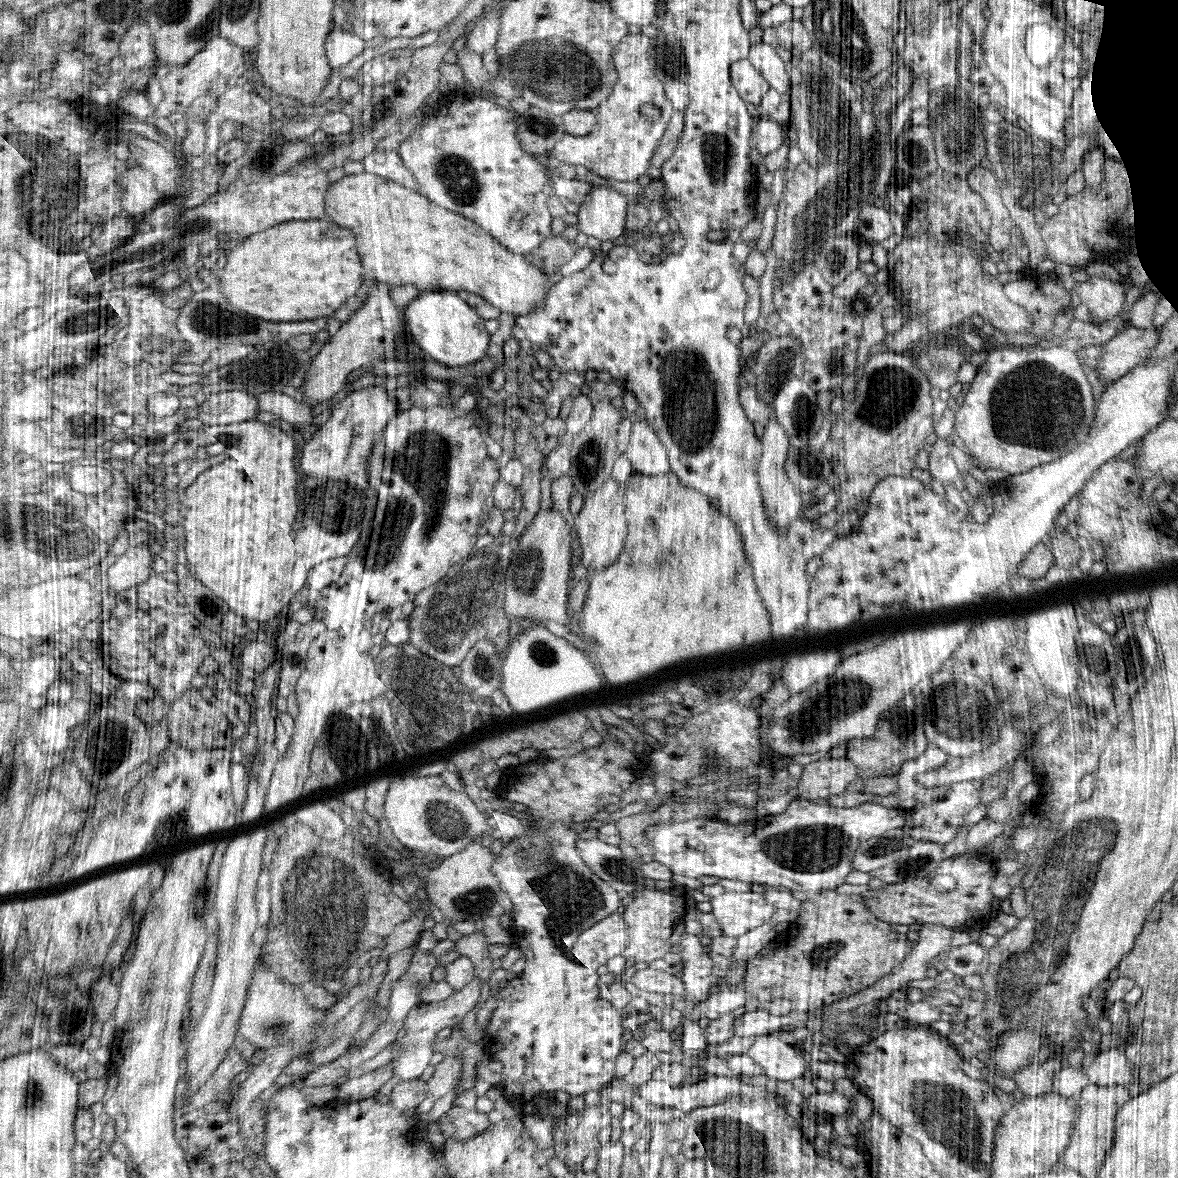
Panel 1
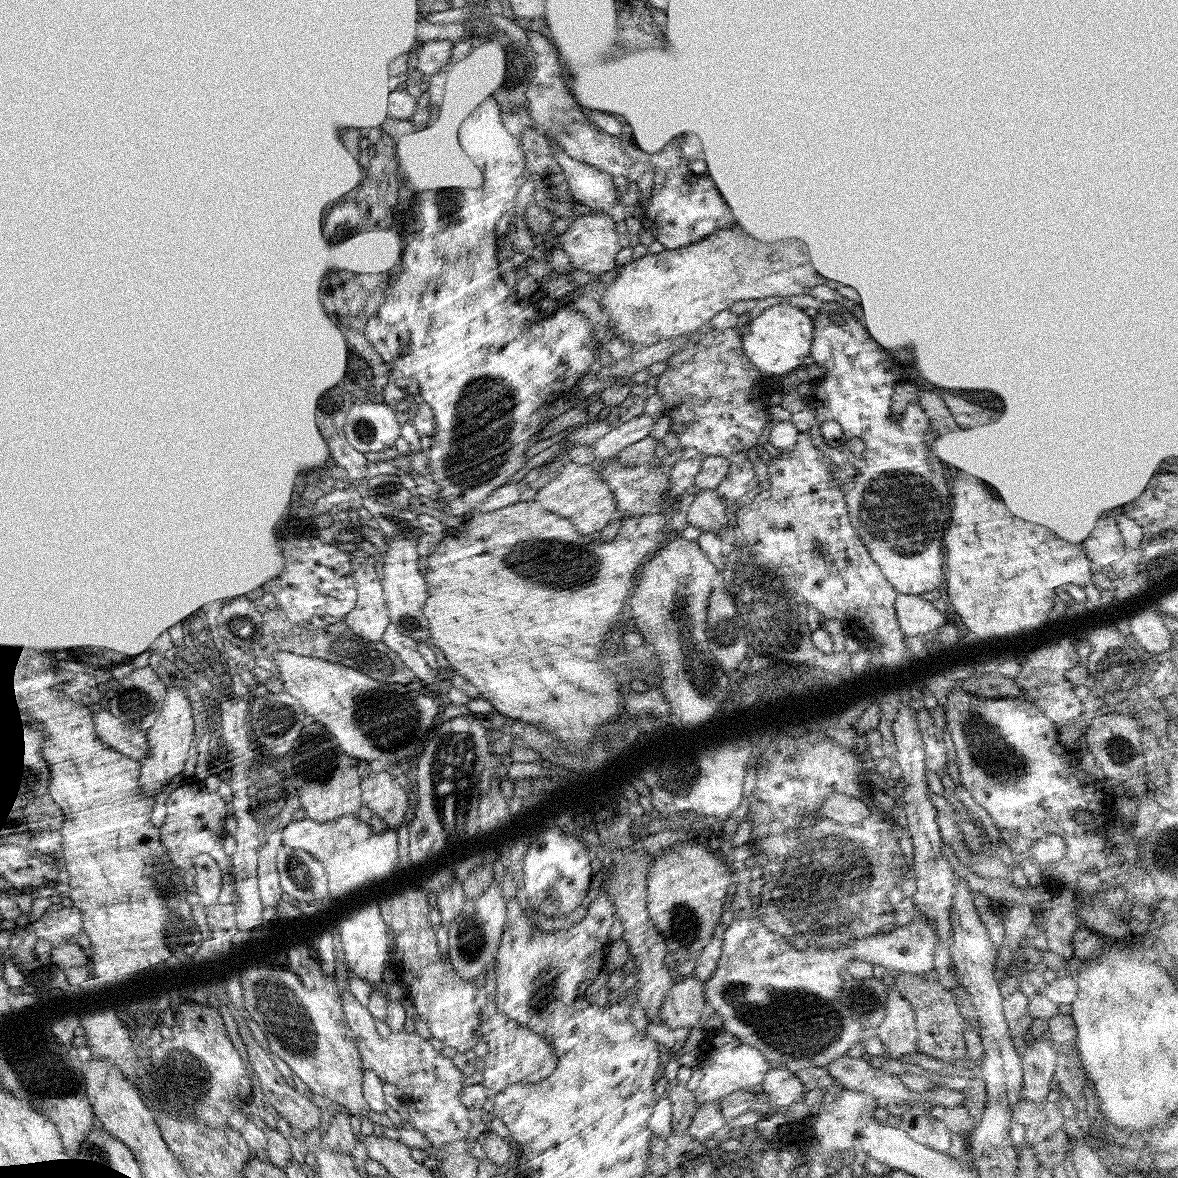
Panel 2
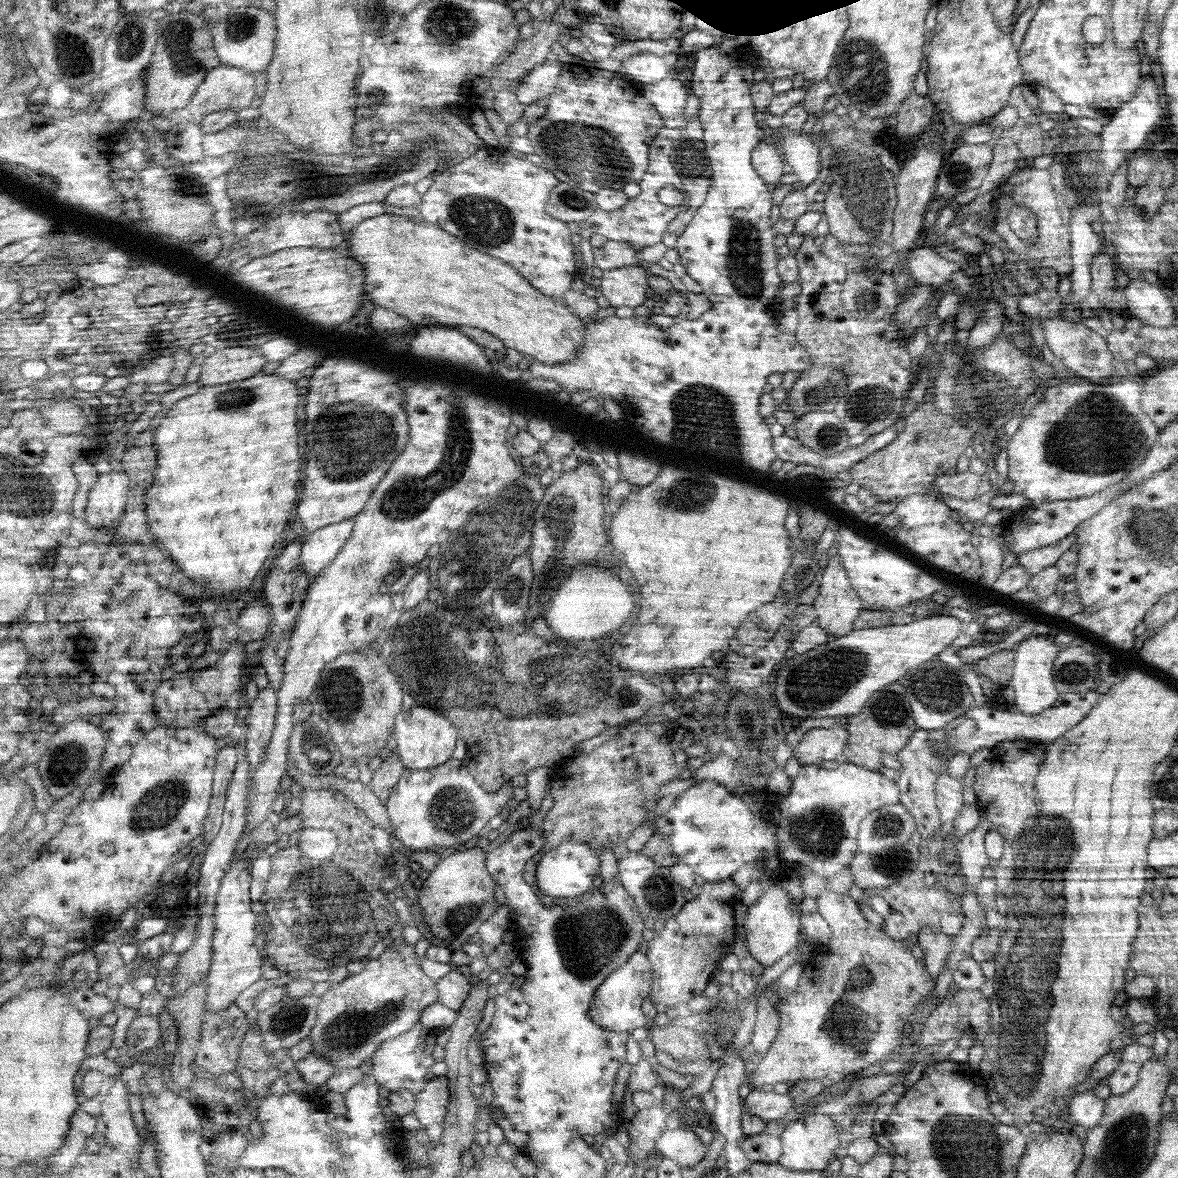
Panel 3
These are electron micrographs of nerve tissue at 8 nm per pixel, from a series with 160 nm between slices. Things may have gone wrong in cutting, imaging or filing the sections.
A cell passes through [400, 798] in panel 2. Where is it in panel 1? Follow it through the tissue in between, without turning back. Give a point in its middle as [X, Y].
[826, 778]

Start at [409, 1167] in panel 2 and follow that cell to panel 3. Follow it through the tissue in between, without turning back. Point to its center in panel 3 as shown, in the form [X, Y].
[772, 1107]

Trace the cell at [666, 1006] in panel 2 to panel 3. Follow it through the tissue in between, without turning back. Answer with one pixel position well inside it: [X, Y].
[455, 987]

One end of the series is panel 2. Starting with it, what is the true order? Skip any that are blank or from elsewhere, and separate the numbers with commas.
2, 3, 1

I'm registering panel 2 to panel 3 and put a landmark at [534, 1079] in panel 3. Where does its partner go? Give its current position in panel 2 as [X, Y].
[596, 1119]

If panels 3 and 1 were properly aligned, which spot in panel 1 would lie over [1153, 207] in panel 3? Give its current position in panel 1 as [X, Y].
[1094, 207]

